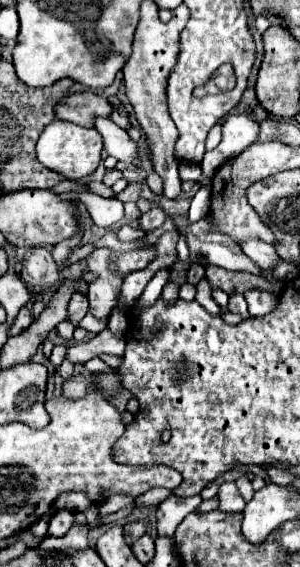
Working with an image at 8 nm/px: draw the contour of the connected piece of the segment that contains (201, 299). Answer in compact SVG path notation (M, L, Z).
M201 279L201 283L199 283L199 289L197 289L197 303L199 305L203 305L203 309L207 309L211 315L221 315L221 309L219 309L219 305L213 301L213 297L211 297L211 285L209 285L209 281L207 279Z

